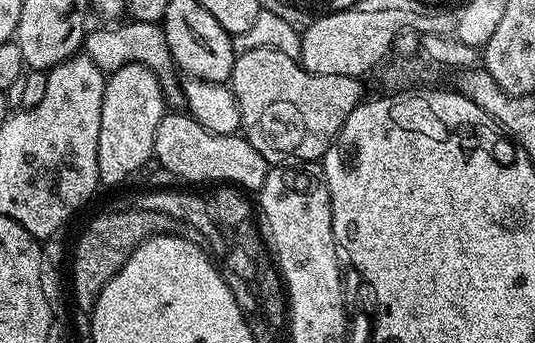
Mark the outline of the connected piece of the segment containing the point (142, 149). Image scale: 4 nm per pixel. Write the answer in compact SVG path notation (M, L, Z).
M127 64L106 77L103 116L99 116L99 182L102 187L127 181L136 170L151 162L157 129L166 113L165 93L151 68Z

